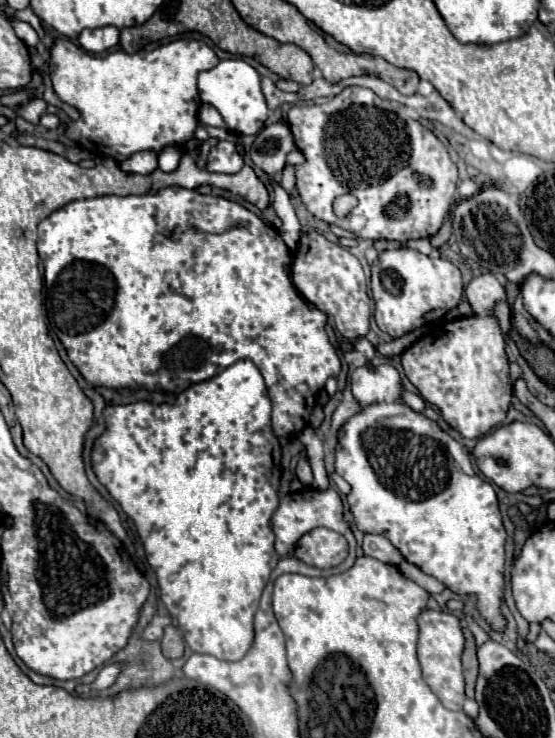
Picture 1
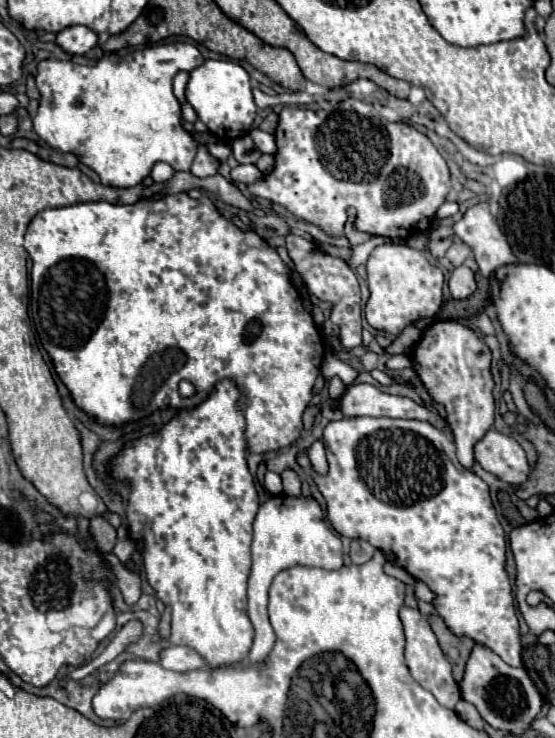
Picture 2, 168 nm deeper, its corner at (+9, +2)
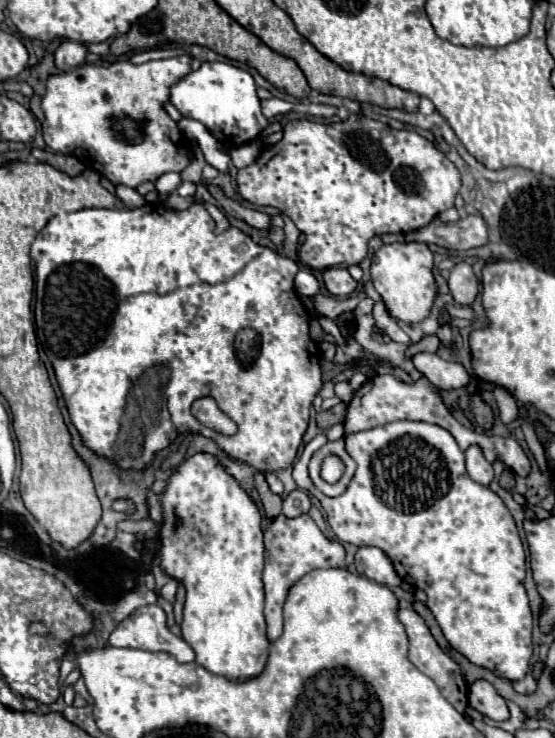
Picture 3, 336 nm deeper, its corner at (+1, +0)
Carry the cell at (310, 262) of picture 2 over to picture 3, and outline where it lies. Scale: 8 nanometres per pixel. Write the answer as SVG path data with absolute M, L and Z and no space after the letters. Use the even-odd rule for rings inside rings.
M330 267L322 273L324 285L332 297L348 297L356 291L358 283L352 279L348 269L344 267Z

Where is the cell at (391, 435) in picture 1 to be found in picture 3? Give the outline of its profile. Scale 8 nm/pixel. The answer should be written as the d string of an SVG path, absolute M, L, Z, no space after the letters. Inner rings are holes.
M396 421L396 423L388 423L382 427L372 427L366 431L358 431L354 437L344 437L344 447L346 453L356 461L356 473L352 477L352 481L348 483L346 491L340 497L326 497L322 491L318 491L308 475L308 463L312 459L312 455L326 443L324 435L316 435L302 451L300 459L294 463L294 481L302 491L310 491L320 505L326 511L326 521L330 523L332 531L336 533L336 537L342 543L352 543L356 547L364 547L364 545L374 545L384 549L384 553L390 557L390 561L394 563L396 573L402 577L402 581L410 583L416 589L426 591L428 601L426 605L430 607L430 611L434 613L444 637L450 641L450 645L454 649L458 649L462 655L466 655L472 663L486 667L490 671L494 671L498 677L508 679L508 681L518 681L528 673L530 667L530 657L532 657L532 613L530 613L530 605L528 605L528 597L526 597L526 589L524 589L524 565L526 565L526 555L524 555L524 547L522 541L518 537L518 529L516 523L510 515L510 511L506 509L506 505L502 503L502 499L488 487L472 481L470 477L466 477L466 469L464 469L464 451L458 447L456 439L442 427L438 425L430 425L430 423L418 423L418 421Z

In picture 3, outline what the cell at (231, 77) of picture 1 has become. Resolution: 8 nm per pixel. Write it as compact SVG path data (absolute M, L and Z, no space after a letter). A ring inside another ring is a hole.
M202 63L198 71L188 73L180 83L172 87L170 103L184 117L204 123L226 149L234 149L238 145L254 141L268 125L268 119L260 111L254 77L230 63Z

